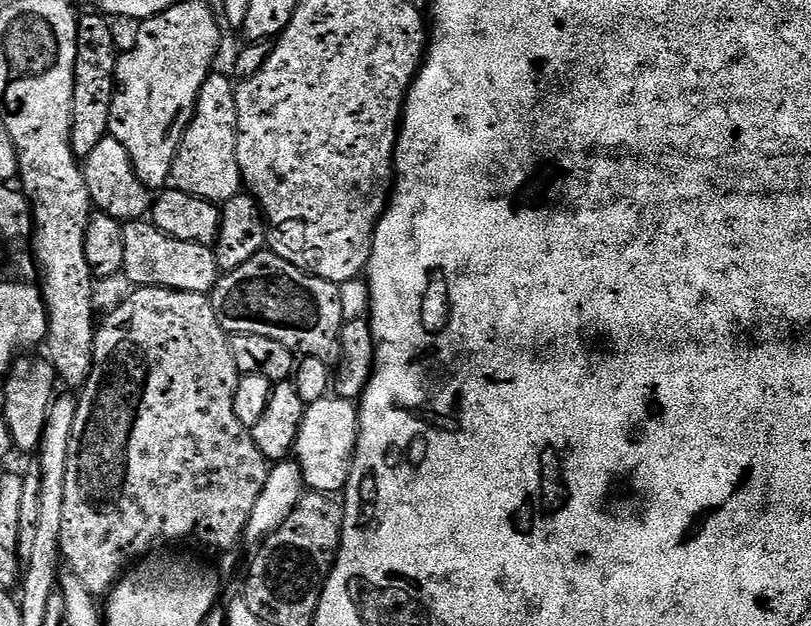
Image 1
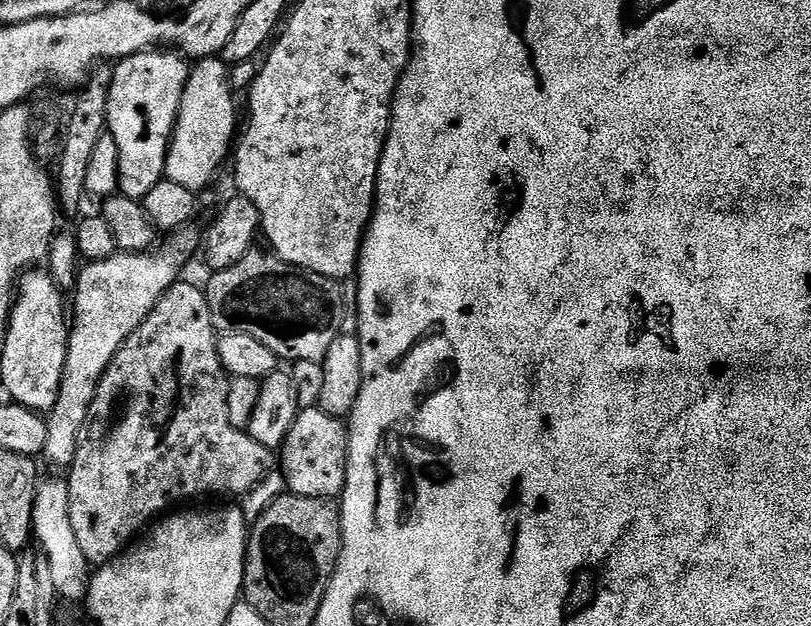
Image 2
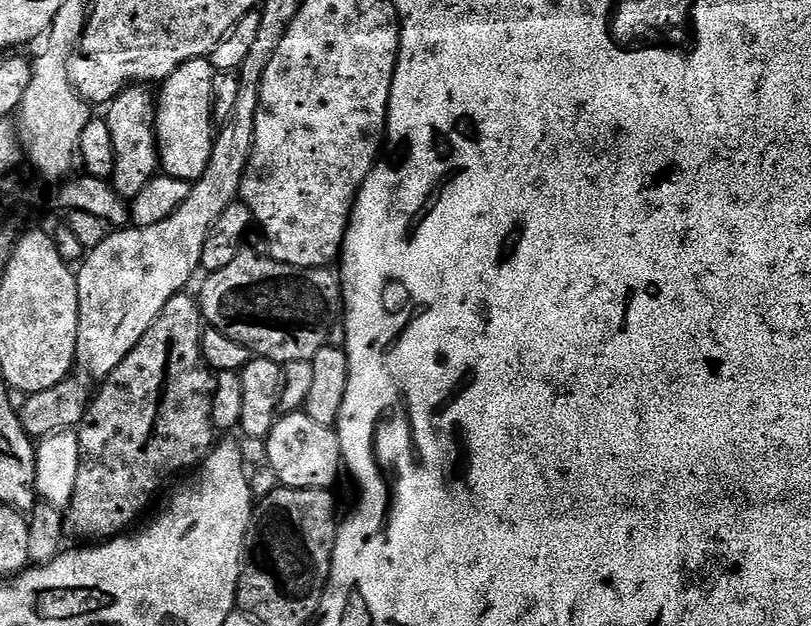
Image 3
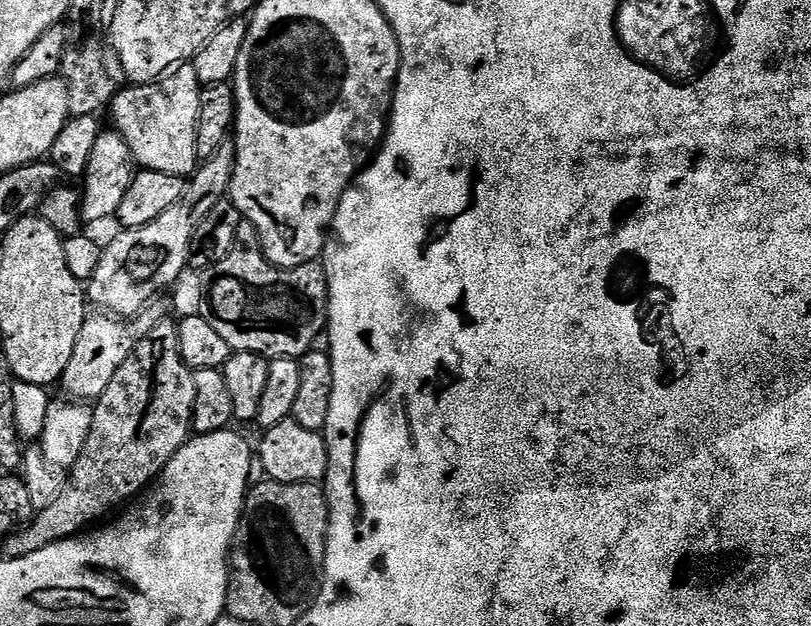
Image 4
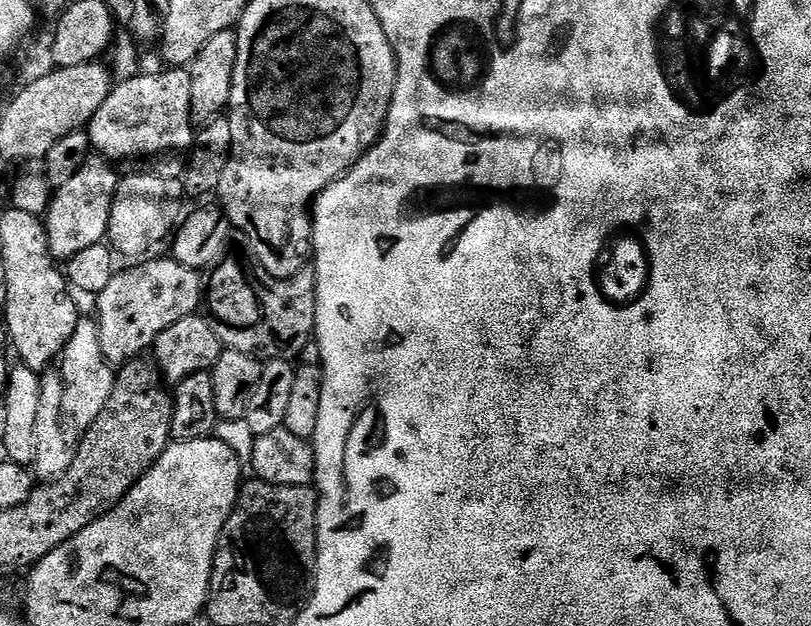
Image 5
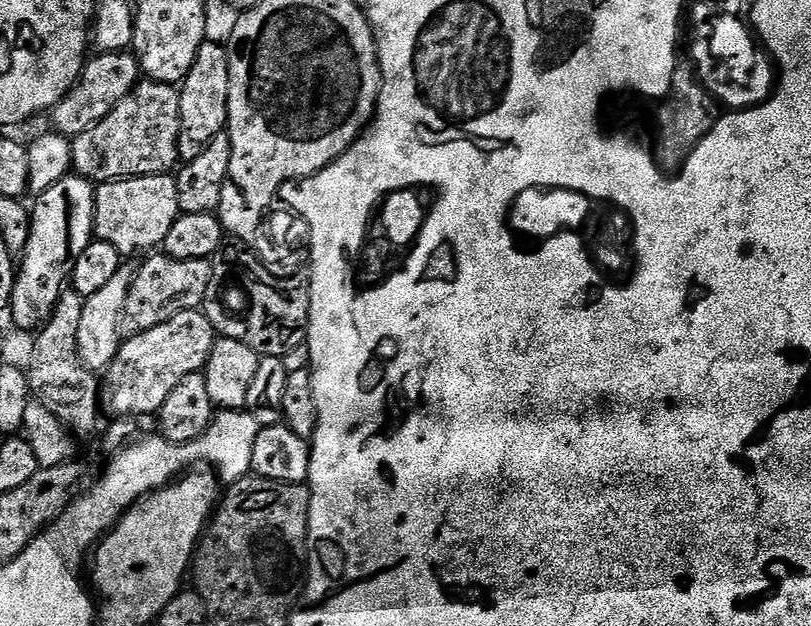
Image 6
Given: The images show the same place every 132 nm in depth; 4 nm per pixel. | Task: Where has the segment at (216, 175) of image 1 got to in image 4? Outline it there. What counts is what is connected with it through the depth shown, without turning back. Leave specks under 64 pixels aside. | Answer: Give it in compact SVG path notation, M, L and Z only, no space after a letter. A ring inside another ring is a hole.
M191 63L179 65L171 74L165 75L154 84L134 84L124 86L113 96L110 105L112 112L111 127L130 146L133 161L141 169L162 174L174 174L185 178L191 177L198 167L198 110L202 85Z

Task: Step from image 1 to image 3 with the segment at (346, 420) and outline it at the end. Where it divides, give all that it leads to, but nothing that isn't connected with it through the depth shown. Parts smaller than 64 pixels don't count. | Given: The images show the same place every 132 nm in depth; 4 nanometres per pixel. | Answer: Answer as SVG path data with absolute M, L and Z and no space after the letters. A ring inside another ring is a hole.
M303 410L286 412L277 418L268 432L266 443L268 443L268 464L283 487L302 490L331 489L340 472L342 476L340 439L335 427L327 428L314 422L314 418L307 416Z

